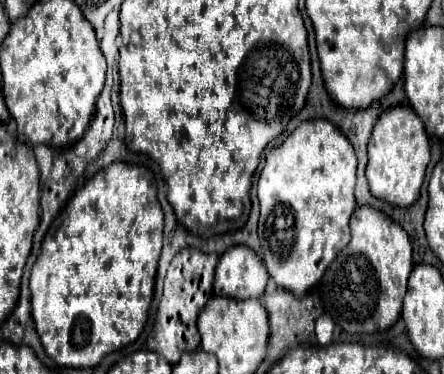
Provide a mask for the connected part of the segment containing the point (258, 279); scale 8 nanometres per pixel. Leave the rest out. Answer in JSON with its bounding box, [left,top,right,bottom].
[214,246,268,300]

